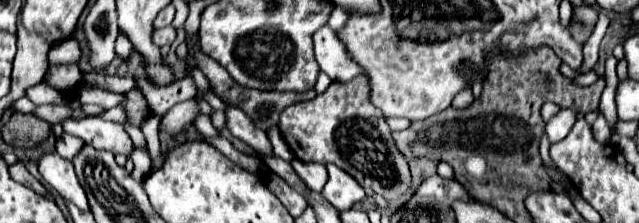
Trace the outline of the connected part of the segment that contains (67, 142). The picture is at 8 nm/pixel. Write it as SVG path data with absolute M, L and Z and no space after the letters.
M63 134L59 140L57 140L57 152L61 158L67 158L67 160L73 160L75 154L79 154L79 148L83 148L83 140L77 138L77 136L69 136L69 134Z

